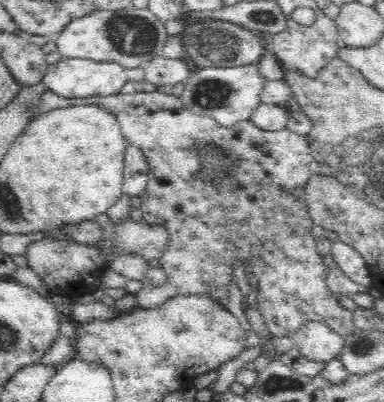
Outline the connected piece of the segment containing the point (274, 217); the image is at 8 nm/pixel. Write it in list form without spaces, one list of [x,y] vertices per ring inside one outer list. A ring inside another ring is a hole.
[[[48,88],[39,95],[39,100],[34,106],[34,116],[45,114],[45,112],[51,112],[55,108],[67,108],[67,106],[75,106],[75,104],[94,104],[101,108],[107,109],[107,112],[114,114],[120,124],[121,132],[125,137],[125,140],[130,144],[136,144],[144,154],[146,161],[148,162],[148,182],[145,193],[141,195],[143,203],[140,206],[142,212],[142,220],[149,224],[157,224],[167,229],[169,234],[169,240],[167,242],[167,248],[163,252],[163,256],[159,258],[159,265],[166,272],[166,283],[164,285],[144,286],[137,293],[134,294],[136,302],[142,308],[159,308],[163,306],[169,299],[174,296],[209,296],[213,298],[219,305],[225,307],[227,298],[229,296],[229,284],[234,278],[233,275],[233,264],[237,264],[243,272],[250,272],[254,276],[255,280],[258,281],[258,308],[260,314],[264,318],[267,330],[271,336],[277,337],[292,337],[303,324],[311,321],[323,322],[327,324],[333,332],[336,332],[339,336],[345,338],[352,334],[355,327],[355,320],[353,320],[353,311],[345,309],[339,303],[337,294],[327,289],[327,275],[329,274],[329,267],[323,262],[323,255],[317,251],[317,239],[311,234],[311,228],[314,226],[313,219],[309,214],[309,207],[306,202],[306,184],[311,178],[311,170],[309,169],[309,163],[314,160],[312,156],[312,150],[308,143],[306,135],[297,134],[289,130],[288,128],[279,129],[278,131],[271,131],[270,129],[262,129],[253,124],[253,121],[243,120],[235,123],[229,127],[224,127],[215,122],[215,119],[211,117],[195,114],[195,112],[185,108],[185,105],[181,102],[180,97],[174,96],[173,94],[166,94],[160,91],[151,92],[148,88],[142,92],[134,92],[131,94],[115,93],[113,95],[93,95],[86,96],[85,98],[72,99],[69,97],[62,97],[55,94]],[[243,204],[257,204],[261,208],[261,218],[247,218],[247,216],[239,216],[243,212],[247,212],[247,208]]]

